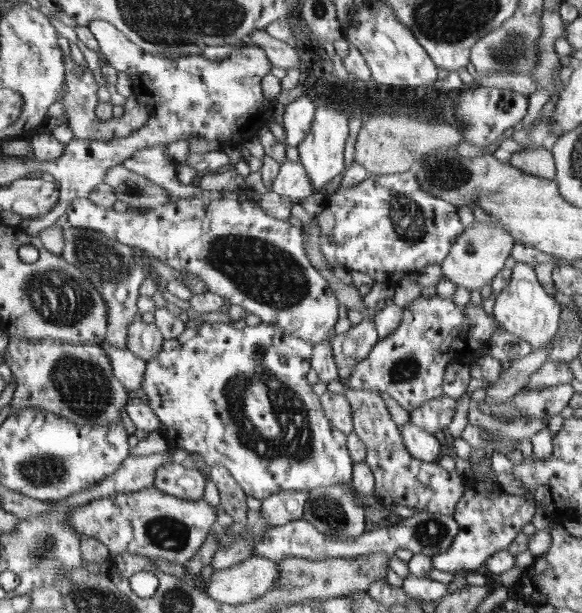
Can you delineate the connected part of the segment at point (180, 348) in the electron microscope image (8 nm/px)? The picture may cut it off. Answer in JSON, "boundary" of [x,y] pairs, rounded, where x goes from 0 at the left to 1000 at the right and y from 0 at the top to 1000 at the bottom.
{"boundary":[[[347,527],[342,533],[320,537],[318,543],[302,553],[284,553],[277,574],[263,584],[253,595],[249,605],[249,625],[246,625],[246,638],[249,641],[253,659],[266,669],[266,675],[273,679],[277,697],[273,703],[280,706],[290,729],[320,732],[323,737],[335,737],[349,746],[354,757],[366,762],[369,757],[383,757],[400,775],[405,788],[414,791],[426,809],[445,814],[452,819],[460,811],[471,809],[479,803],[493,803],[500,799],[531,799],[550,796],[557,799],[569,791],[600,791],[603,801],[613,804],[617,824],[624,824],[627,832],[634,827],[658,834],[662,824],[656,824],[643,811],[620,806],[608,793],[608,747],[603,746],[598,732],[598,710],[586,701],[572,697],[565,690],[565,684],[558,680],[558,670],[552,664],[552,654],[545,641],[538,641],[534,625],[527,622],[527,608],[536,600],[536,576],[540,564],[527,556],[503,548],[502,545],[486,542],[479,533],[443,529],[436,533],[421,533],[419,537],[404,537],[400,530],[390,527]]]}

